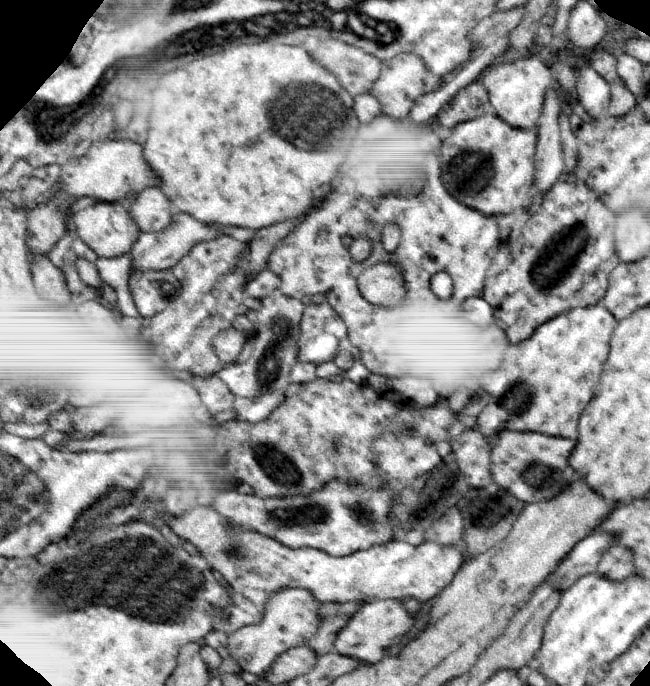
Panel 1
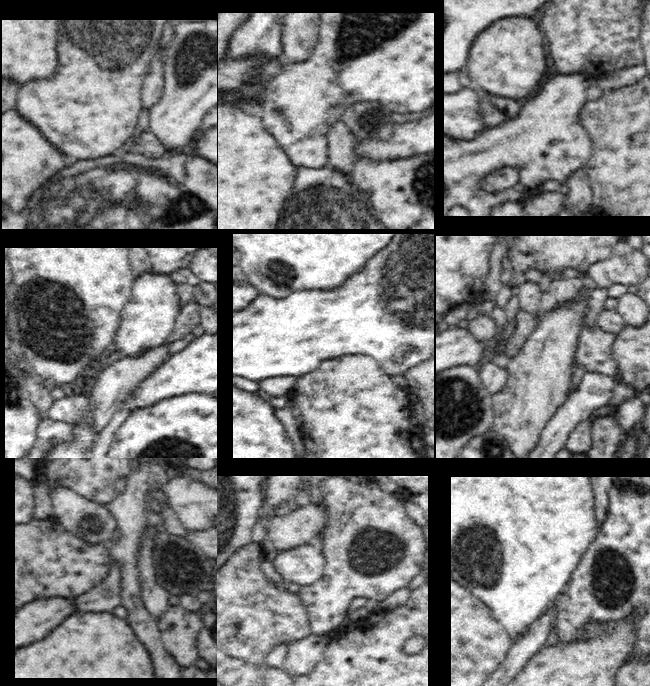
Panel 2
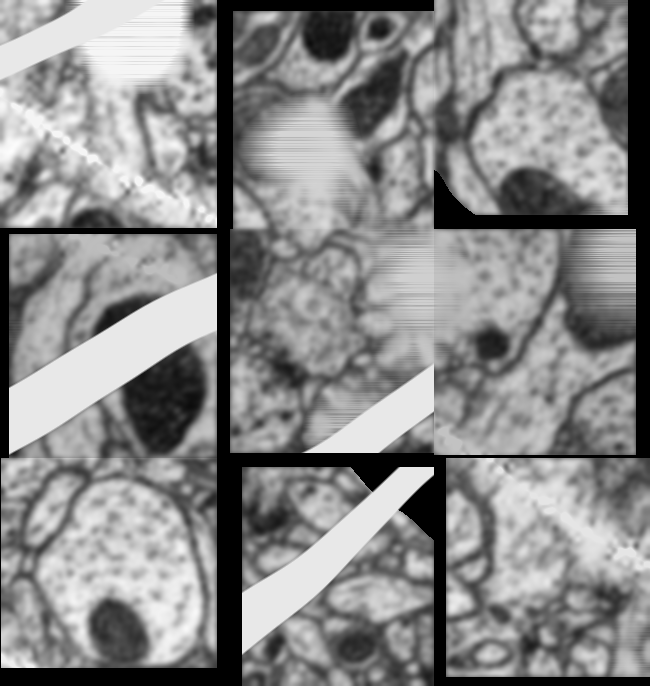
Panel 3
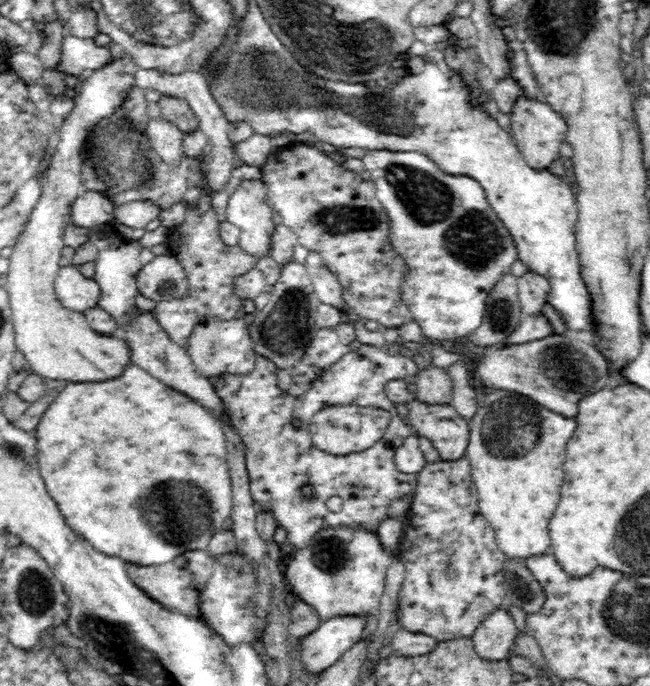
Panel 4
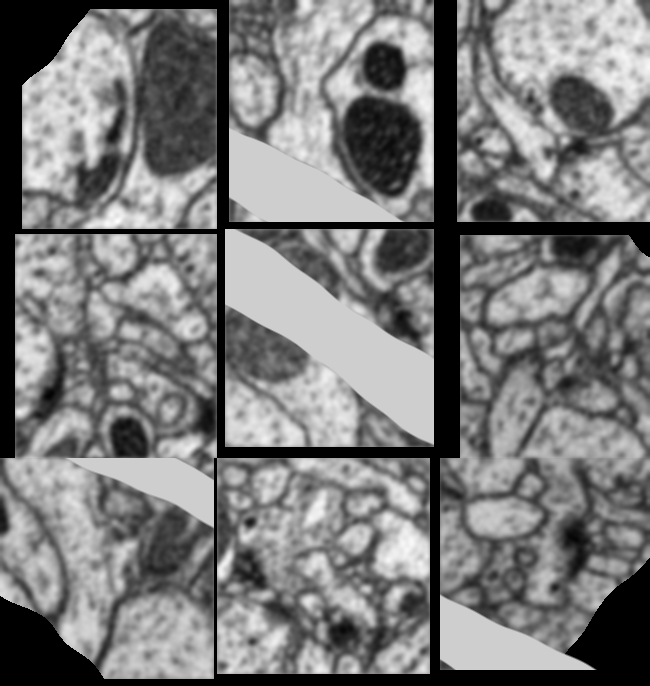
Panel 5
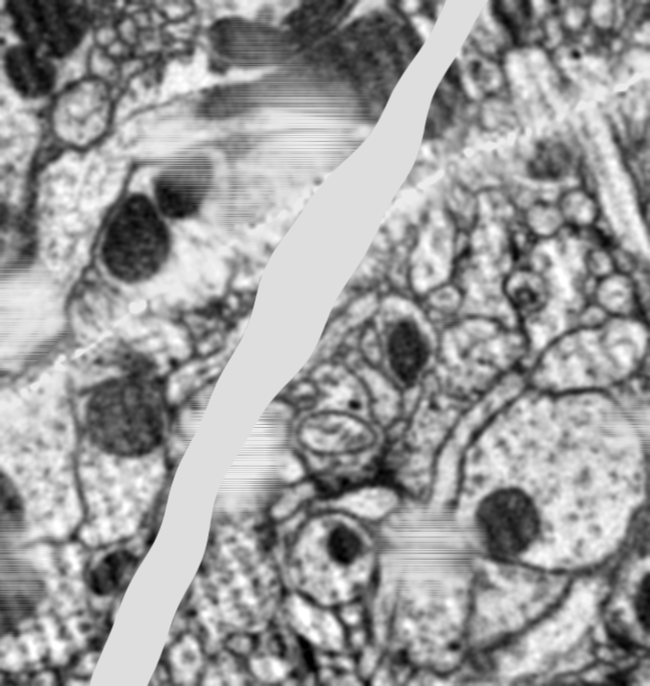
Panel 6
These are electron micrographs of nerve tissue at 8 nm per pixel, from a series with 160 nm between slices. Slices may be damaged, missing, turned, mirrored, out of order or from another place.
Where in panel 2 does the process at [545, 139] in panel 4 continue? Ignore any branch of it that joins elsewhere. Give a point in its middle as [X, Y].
[146, 322]

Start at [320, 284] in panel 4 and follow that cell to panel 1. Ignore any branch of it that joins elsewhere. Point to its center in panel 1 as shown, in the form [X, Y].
[257, 407]

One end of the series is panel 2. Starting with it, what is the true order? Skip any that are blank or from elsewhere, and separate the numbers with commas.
2, 3, 5, 6, 4, 1

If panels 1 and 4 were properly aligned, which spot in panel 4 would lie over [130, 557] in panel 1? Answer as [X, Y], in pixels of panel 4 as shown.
[309, 54]

